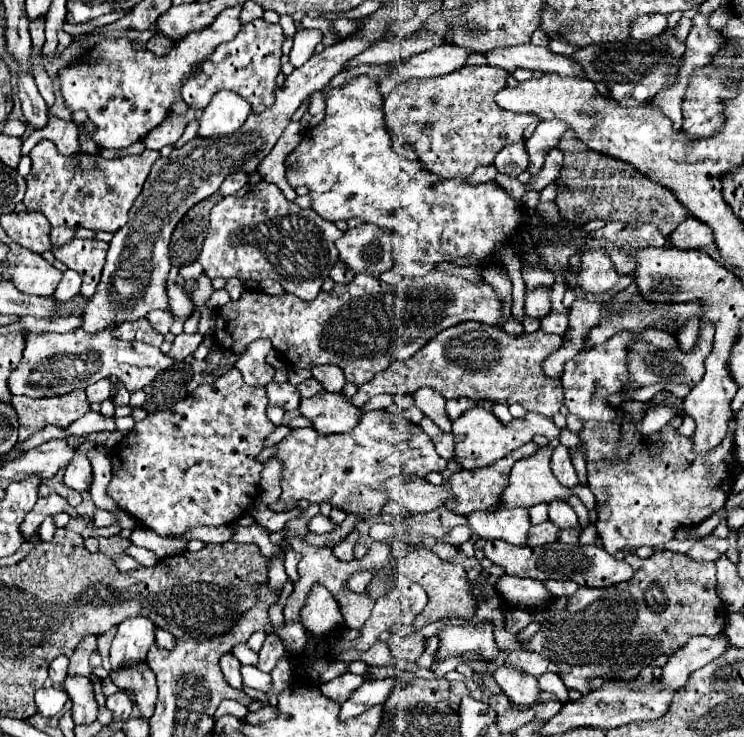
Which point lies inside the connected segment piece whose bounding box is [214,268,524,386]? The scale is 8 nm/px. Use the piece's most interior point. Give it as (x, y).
(363, 326)

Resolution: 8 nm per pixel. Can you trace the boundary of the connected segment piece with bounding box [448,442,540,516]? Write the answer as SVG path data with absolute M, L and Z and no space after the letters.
M528 442L524 446L520 446L514 454L510 454L508 458L502 458L500 462L492 464L492 466L486 466L486 468L476 468L476 470L460 470L456 474L452 474L448 478L448 490L452 492L452 502L454 502L454 510L456 514L470 514L470 512L476 512L476 510L492 510L500 504L500 498L502 498L502 492L504 488L508 486L508 476L510 476L510 470L512 466L522 460L522 458L528 458L532 454L536 454L540 450L538 444L534 442Z

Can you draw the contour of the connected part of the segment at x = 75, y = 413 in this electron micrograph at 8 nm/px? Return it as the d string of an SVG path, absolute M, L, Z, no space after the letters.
M74 390L70 394L58 396L56 400L50 400L50 398L36 400L36 398L14 396L12 406L18 412L18 422L20 422L18 440L20 442L26 442L32 434L36 434L48 424L66 428L76 418L80 418L84 412L90 410L84 390Z

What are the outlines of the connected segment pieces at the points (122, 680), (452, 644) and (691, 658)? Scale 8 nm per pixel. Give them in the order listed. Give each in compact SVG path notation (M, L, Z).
M144 662L144 670L128 666L128 670L110 670L110 678L118 688L126 688L134 694L134 702L140 708L140 716L150 718L156 702L156 676Z
M490 620L470 626L442 626L436 636L440 640L440 648L434 654L434 664L438 664L440 660L462 656L466 652L480 654L488 660L494 660L498 656L498 648L494 642L494 624Z
M724 634L720 636L694 636L690 638L690 642L680 648L678 652L674 652L668 660L668 664L664 666L662 672L662 684L664 686L684 686L688 676L706 666L708 662L712 662L714 658L718 658L720 654L724 654L724 650L728 648L728 638Z

